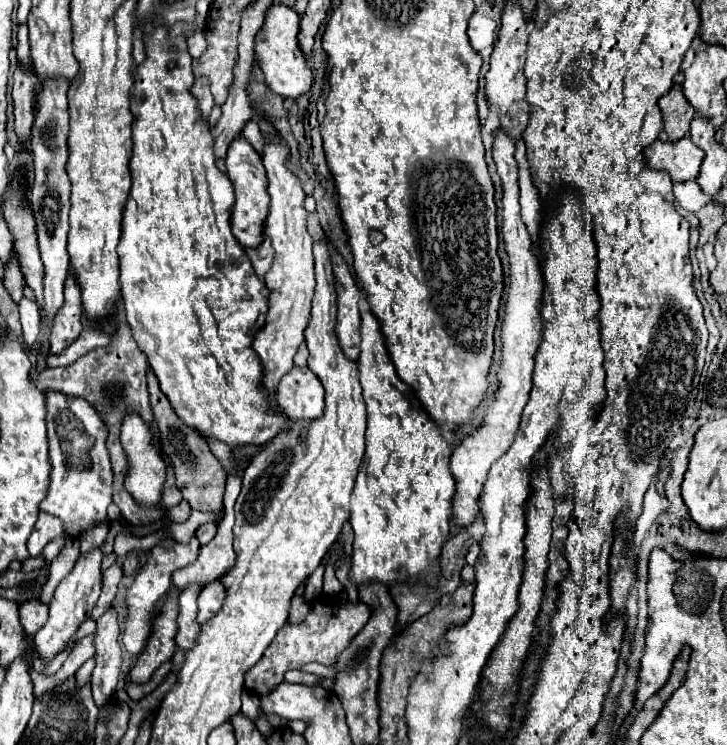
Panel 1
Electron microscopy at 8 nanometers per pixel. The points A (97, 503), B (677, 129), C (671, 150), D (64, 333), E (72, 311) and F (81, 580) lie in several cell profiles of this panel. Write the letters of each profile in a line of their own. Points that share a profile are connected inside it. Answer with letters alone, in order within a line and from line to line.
A
B
C
D E
F

